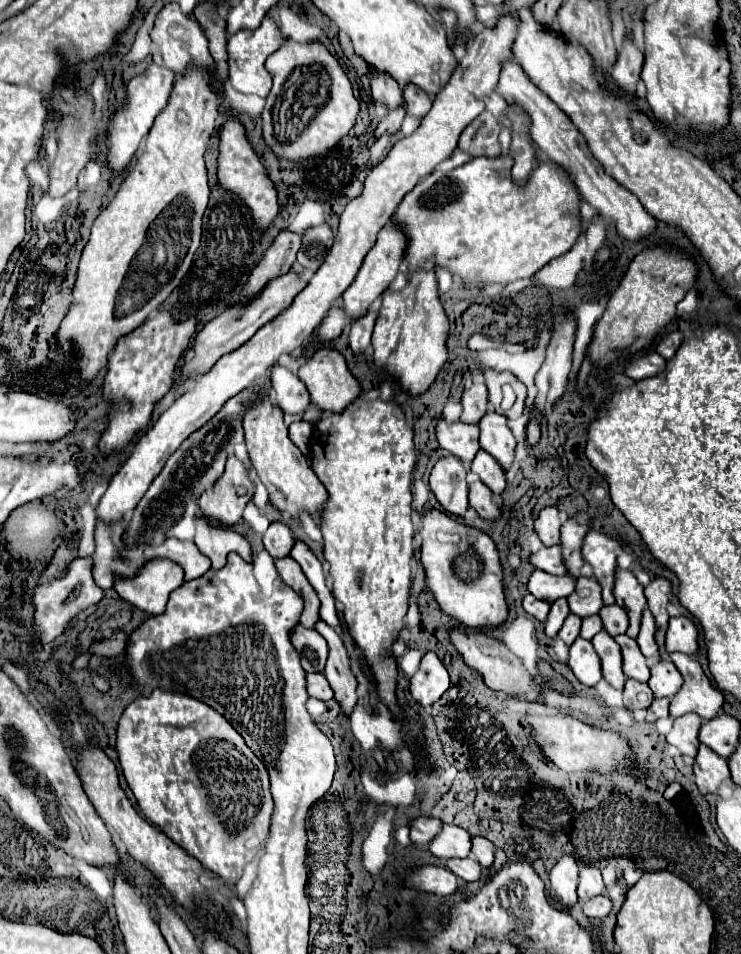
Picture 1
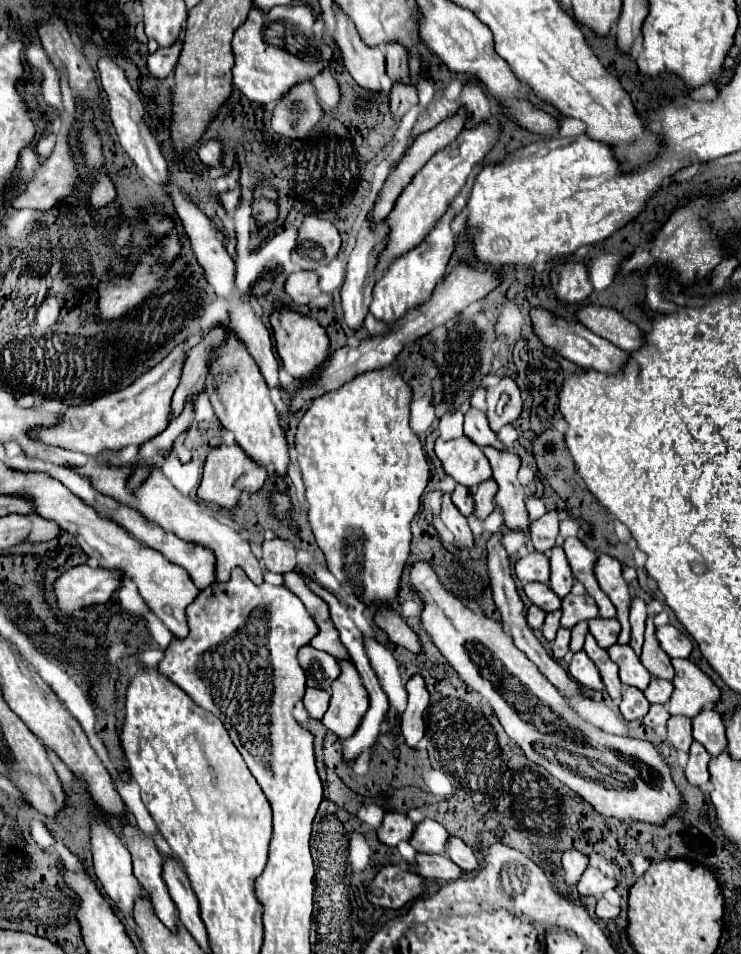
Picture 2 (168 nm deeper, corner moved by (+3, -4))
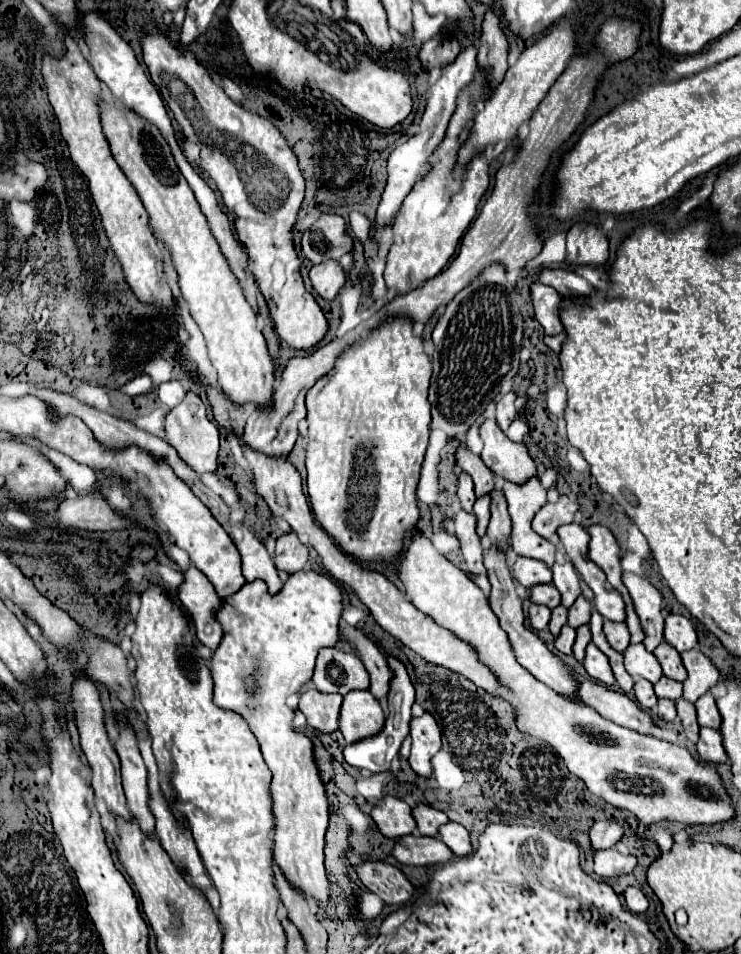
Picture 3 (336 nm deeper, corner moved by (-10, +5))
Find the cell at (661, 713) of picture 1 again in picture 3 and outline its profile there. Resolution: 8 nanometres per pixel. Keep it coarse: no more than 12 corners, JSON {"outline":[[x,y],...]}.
{"outline":[[660,699],[656,709],[660,719],[674,721],[674,701]]}

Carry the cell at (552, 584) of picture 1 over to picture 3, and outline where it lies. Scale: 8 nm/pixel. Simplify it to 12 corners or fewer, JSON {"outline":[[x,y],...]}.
{"outline":[[554,585],[530,589],[530,603],[554,609],[560,593]]}

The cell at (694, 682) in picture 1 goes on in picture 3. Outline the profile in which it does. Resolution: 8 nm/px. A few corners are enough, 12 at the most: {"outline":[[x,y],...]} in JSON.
{"outline":[[698,649],[680,659],[688,671],[684,699],[694,703],[720,671]]}

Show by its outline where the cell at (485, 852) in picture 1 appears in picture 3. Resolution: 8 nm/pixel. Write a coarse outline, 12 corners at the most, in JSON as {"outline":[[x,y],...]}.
{"outline":[[446,823],[438,839],[456,855],[472,851],[468,831],[458,823]]}

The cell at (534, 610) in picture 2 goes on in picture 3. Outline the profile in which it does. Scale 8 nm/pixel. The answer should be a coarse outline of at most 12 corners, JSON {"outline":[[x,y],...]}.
{"outline":[[544,605],[528,607],[530,629],[548,627],[550,609]]}

